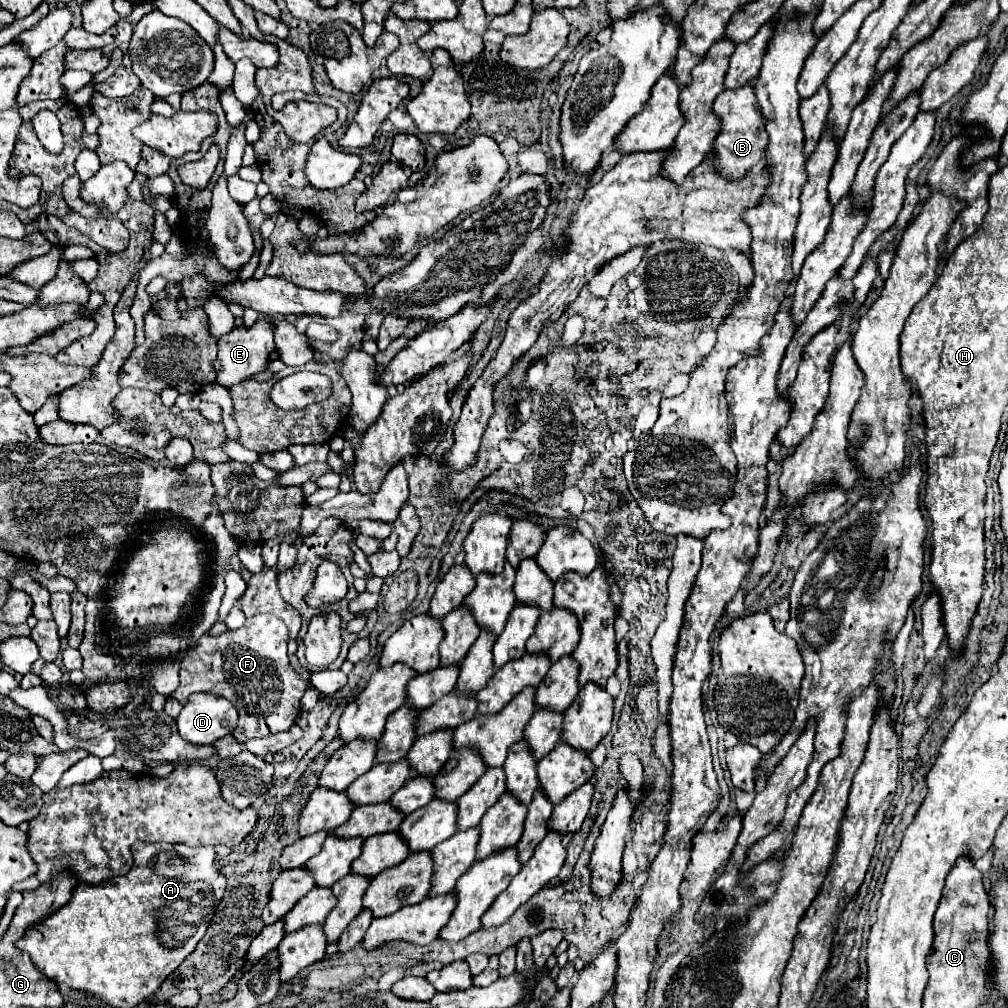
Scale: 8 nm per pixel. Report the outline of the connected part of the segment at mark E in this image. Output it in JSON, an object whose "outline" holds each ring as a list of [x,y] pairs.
{"outline":[[[260,316],[250,328],[246,326],[236,326],[230,334],[224,334],[224,338],[218,340],[218,356],[214,360],[214,370],[216,370],[216,382],[230,388],[252,374],[260,372],[268,364],[268,356],[274,350],[274,322],[270,318]]]}

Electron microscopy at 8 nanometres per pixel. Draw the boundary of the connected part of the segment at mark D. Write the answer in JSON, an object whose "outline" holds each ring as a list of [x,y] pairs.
{"outline":[[[206,692],[192,694],[176,718],[180,736],[192,744],[214,744],[218,738],[232,734],[232,730],[236,728],[236,722],[238,722],[238,710],[232,706],[232,702]]]}

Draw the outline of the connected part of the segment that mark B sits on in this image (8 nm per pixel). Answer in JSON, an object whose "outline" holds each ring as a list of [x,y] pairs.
{"outline":[[[754,80],[746,82],[744,86],[738,86],[736,90],[724,90],[718,94],[714,102],[714,112],[718,114],[722,122],[722,130],[718,138],[714,140],[716,148],[716,170],[724,174],[724,178],[742,178],[750,168],[764,166],[764,154],[768,146],[768,132],[764,128],[764,118],[760,114],[756,92],[754,92]]]}

